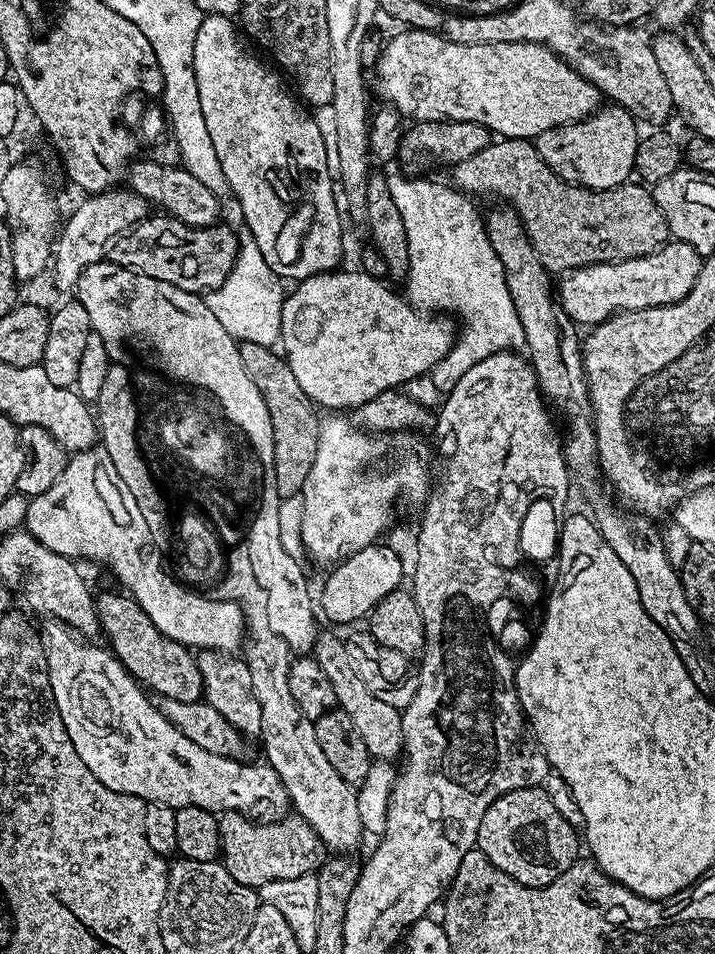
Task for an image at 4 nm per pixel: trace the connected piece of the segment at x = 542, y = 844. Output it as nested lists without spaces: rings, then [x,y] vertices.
[[[537,786],[510,790],[494,801],[486,814],[482,814],[482,826],[478,826],[476,847],[482,854],[486,854],[486,858],[490,858],[490,862],[494,862],[494,866],[498,866],[498,870],[510,874],[510,878],[531,888],[541,888],[554,882],[554,878],[558,878],[578,859],[582,852],[582,840],[577,829],[572,828],[570,822],[562,818],[562,814],[558,814],[554,802],[550,802],[543,787]]]

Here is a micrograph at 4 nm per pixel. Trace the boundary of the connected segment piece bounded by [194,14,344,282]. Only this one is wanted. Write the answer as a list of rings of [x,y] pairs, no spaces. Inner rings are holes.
[[[208,14],[201,19],[198,34],[194,38],[194,78],[198,82],[198,97],[202,102],[202,113],[206,120],[206,129],[209,130],[210,142],[221,160],[222,174],[226,174],[228,192],[231,195],[236,195],[236,200],[240,203],[240,212],[244,215],[243,227],[248,228],[253,234],[254,241],[258,242],[258,247],[262,250],[262,255],[266,258],[266,262],[269,263],[274,274],[288,282],[289,280],[299,282],[319,272],[330,272],[341,267],[340,255],[344,252],[344,232],[340,229],[340,212],[336,209],[338,192],[334,187],[334,172],[330,167],[330,144],[326,135],[319,130],[315,115],[297,97],[296,101],[284,89],[284,84],[280,81],[281,73],[271,63],[263,64],[247,46],[249,47],[241,29],[229,17]]]

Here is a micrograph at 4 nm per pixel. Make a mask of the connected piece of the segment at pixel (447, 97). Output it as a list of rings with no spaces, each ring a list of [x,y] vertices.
[[[405,27],[392,41],[390,39],[383,45],[382,69],[384,68],[384,96],[389,105],[399,110],[401,116],[409,121],[418,120],[473,120],[482,126],[486,126],[489,133],[505,140],[530,140],[535,141],[536,137],[546,134],[546,130],[561,128],[567,124],[573,124],[584,120],[593,112],[597,111],[602,104],[602,95],[598,89],[591,84],[584,76],[581,76],[576,69],[567,64],[561,56],[555,56],[546,46],[534,42],[498,42],[497,44],[475,44],[466,46],[458,42],[450,42],[439,31],[426,28]]]

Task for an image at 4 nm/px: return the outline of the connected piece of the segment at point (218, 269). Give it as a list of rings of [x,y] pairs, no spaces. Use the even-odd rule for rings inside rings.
[[[167,214],[149,215],[139,224],[133,225],[111,243],[107,259],[123,268],[134,268],[137,272],[162,282],[170,282],[187,292],[207,294],[222,286],[235,264],[240,241],[231,228],[195,228],[173,220]]]

